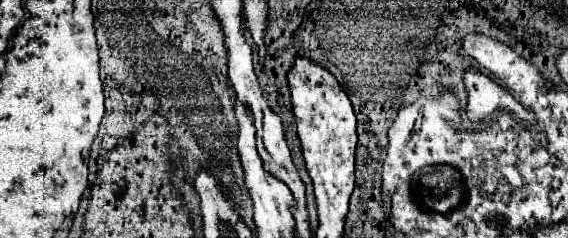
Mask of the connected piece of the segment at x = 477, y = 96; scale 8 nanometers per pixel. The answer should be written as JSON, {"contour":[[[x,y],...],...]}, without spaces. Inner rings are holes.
{"contour":[[[469,69],[465,73],[465,85],[467,85],[467,95],[469,95],[467,117],[471,121],[485,119],[491,113],[507,111],[507,113],[513,113],[517,119],[535,125],[535,119],[527,117],[527,109],[519,101],[515,101],[507,89],[501,89],[487,75],[475,69]]]}

